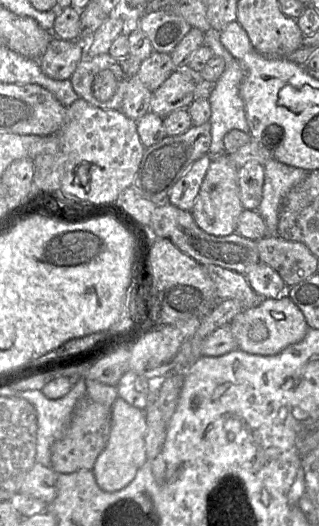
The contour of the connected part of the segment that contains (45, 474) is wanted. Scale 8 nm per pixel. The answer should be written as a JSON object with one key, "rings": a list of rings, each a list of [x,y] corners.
{"rings":[[[35,462],[27,473],[19,493],[50,504],[57,495],[57,476],[58,474],[51,467]]]}

